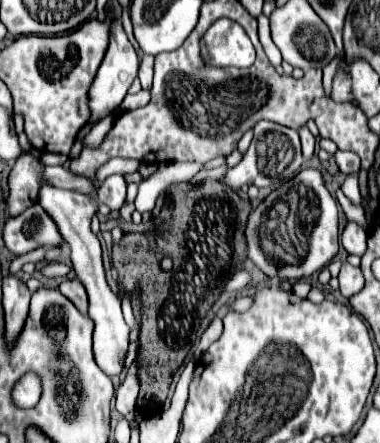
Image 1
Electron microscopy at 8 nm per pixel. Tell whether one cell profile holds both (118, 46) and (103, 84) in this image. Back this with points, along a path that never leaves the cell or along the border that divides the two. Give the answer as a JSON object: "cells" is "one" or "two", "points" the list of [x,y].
{"cells":"one","points":[[118,65]]}

